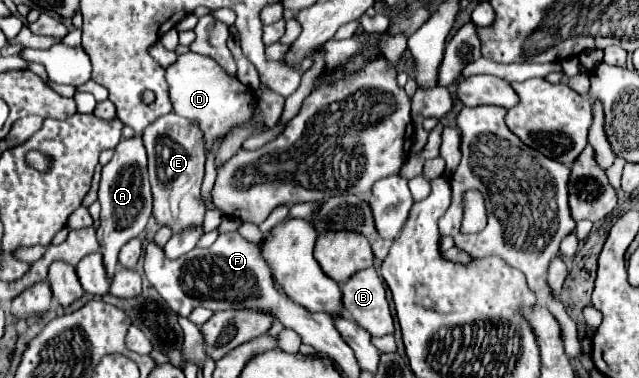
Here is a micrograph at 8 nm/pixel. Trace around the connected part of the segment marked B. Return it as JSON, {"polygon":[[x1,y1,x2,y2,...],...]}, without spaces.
{"polygon":[[373,267,351,275,341,289,343,309,371,335,393,333,393,317,387,303,383,281]]}

